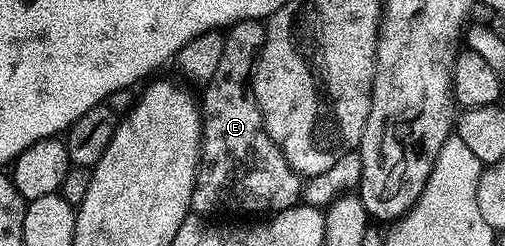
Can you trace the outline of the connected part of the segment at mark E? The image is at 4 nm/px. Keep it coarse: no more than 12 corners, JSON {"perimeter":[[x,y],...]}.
{"perimeter":[[266,23],[225,32],[191,208],[284,211],[303,180],[262,123]]}

